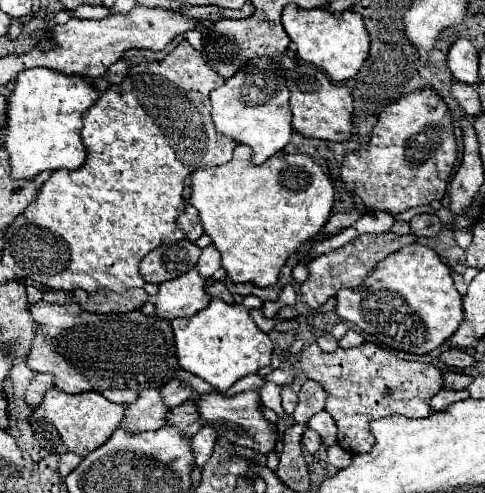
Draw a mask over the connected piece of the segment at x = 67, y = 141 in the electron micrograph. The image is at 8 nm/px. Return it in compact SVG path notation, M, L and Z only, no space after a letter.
M30 68L18 74L16 88L10 96L8 104L8 126L4 148L10 154L12 178L14 180L30 180L44 170L74 170L80 168L86 160L86 146L82 142L82 114L98 100L98 90L84 76L66 76L62 72L54 72L50 68Z

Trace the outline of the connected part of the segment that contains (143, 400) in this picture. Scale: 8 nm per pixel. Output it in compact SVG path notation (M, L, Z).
M142 390L140 398L126 406L122 426L134 432L158 430L166 424L166 412L170 412L170 408L162 402L160 390Z

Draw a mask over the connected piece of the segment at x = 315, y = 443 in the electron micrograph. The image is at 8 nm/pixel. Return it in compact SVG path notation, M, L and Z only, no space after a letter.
M306 428L304 436L302 436L302 444L306 446L306 450L308 450L308 452L316 454L316 452L318 452L318 448L320 448L320 444L322 444L322 440L320 440L320 436L318 436L312 428Z

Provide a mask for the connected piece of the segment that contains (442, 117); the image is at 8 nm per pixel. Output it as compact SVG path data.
M418 88L400 100L388 104L378 116L378 124L374 126L372 138L358 152L346 154L340 176L350 194L356 194L366 210L382 210L390 214L400 214L408 208L424 206L434 200L442 200L446 192L448 176L458 160L458 144L454 136L454 120L448 104L430 88Z

